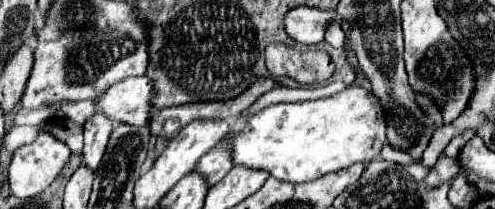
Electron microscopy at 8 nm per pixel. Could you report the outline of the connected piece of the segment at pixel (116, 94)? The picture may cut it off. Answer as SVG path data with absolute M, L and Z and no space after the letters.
M146 75L128 77L112 85L98 101L98 109L118 123L148 125L152 117L152 97L156 95L154 81Z

